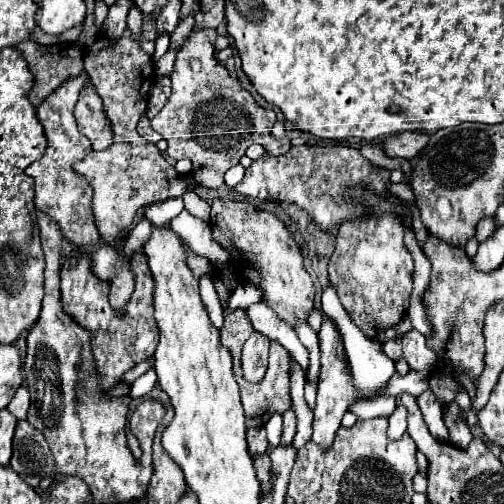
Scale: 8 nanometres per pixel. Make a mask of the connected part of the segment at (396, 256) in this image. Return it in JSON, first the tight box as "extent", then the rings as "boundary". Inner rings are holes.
{"extent":[329,215,413,339],"boundary":[[[363,215],[355,221],[345,221],[337,235],[337,245],[329,261],[329,281],[337,289],[339,301],[351,315],[353,323],[369,339],[373,339],[379,331],[397,325],[409,309],[409,297],[413,289],[413,257],[403,245],[403,233],[405,227],[397,215]]]}

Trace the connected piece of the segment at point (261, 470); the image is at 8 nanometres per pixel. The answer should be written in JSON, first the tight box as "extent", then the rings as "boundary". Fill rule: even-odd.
{"extent":[255,455,271,491],"boundary":[[[261,455],[255,459],[255,471],[257,471],[257,479],[261,483],[261,491],[269,491],[269,469],[271,469],[271,461],[269,455]]]}

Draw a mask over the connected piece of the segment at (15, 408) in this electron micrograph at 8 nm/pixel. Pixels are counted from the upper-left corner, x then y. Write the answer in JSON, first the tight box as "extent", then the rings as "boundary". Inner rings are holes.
{"extent":[7,387,29,419],"boundary":[[[25,387],[17,389],[13,401],[7,405],[7,411],[13,413],[17,419],[27,419],[27,411],[29,411],[29,391]]]}

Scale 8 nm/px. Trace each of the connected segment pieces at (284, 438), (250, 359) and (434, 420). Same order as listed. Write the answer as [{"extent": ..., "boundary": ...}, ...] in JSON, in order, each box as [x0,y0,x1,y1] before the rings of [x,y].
[{"extent":[279,409,295,445],"boundary":[[[287,409],[285,413],[283,413],[283,433],[281,433],[281,441],[279,441],[279,445],[287,445],[287,443],[291,443],[291,439],[293,439],[293,435],[295,435],[295,413],[293,413],[293,409]]]},{"extent":[241,331,269,383],"boundary":[[[255,331],[247,339],[247,343],[243,347],[243,357],[241,357],[243,377],[249,383],[257,383],[263,379],[265,369],[267,369],[267,353],[269,353],[269,339]]]},{"extent":[417,389,447,441],"boundary":[[[431,389],[423,391],[419,397],[417,397],[417,403],[419,403],[419,409],[423,413],[423,419],[431,431],[433,437],[437,437],[439,441],[445,441],[445,435],[447,435],[447,427],[443,423],[443,417],[441,417],[441,408],[443,404],[435,399],[435,395],[431,393]]]}]

